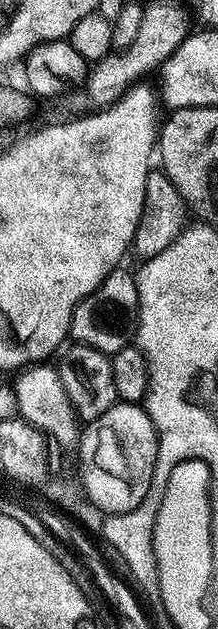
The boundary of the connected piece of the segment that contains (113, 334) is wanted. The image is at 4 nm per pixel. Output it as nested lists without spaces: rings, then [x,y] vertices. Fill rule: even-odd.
[[[122,265],[114,267],[92,294],[78,302],[70,322],[69,338],[73,342],[88,345],[107,357],[131,346],[138,326],[138,280],[133,270],[124,268]]]

